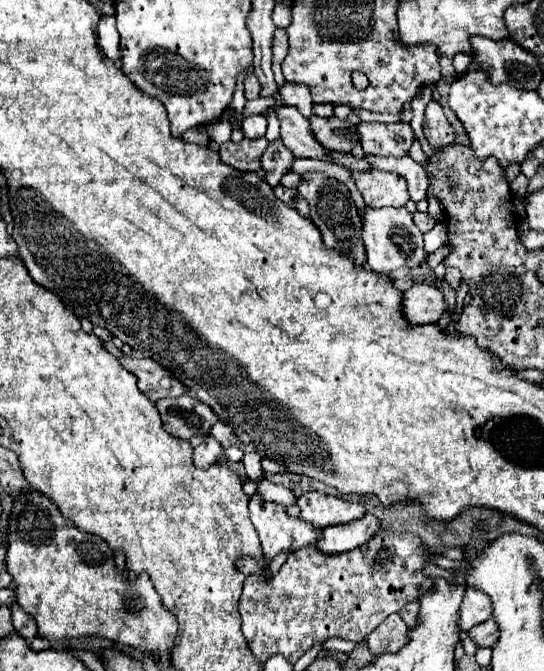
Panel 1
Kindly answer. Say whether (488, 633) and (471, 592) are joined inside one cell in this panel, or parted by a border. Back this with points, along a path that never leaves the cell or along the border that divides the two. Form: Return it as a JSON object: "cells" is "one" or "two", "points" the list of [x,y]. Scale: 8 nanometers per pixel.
{"cells":"two","points":[[467,634],[469,631],[471,631],[473,627],[483,624],[484,622],[486,622],[486,620],[493,619]]}

